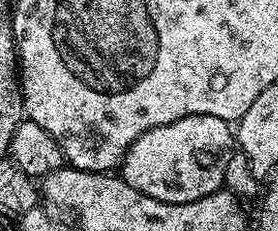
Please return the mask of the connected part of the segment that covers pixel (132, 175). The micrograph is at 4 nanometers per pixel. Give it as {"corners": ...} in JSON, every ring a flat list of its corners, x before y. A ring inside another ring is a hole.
{"corners":[[183,116,183,120,175,120,171,124,163,124,159,128,143,132,143,136,139,136,135,144,131,144,131,148,122,158,119,177,127,184,131,184,131,188,155,200,187,204,224,187,227,160,234,152,235,130,230,123,224,122,219,116]]}

